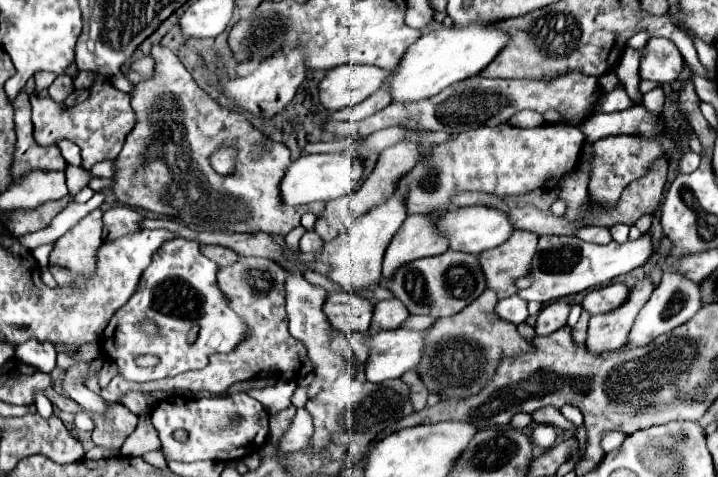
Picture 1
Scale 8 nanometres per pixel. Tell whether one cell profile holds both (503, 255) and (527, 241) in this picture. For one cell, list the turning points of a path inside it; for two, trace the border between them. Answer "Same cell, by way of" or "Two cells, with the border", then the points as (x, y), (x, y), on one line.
Same cell, by way of (519, 254)

